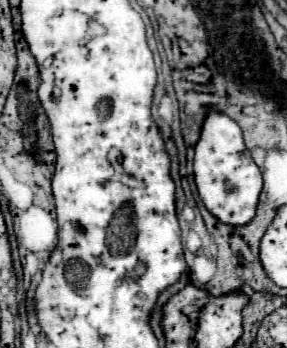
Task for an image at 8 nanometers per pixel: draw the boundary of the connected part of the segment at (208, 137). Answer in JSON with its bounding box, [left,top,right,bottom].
[194,109,262,225]

